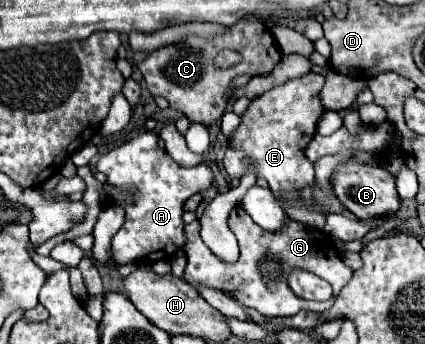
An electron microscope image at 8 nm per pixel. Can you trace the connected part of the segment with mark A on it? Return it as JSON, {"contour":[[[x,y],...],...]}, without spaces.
{"contour":[[[140,133],[126,145],[114,147],[96,163],[96,171],[106,175],[108,185],[114,185],[132,197],[132,203],[126,199],[110,199],[126,213],[124,225],[112,239],[112,251],[118,265],[132,261],[154,263],[160,259],[170,259],[176,251],[184,249],[186,235],[182,207],[194,193],[206,191],[214,183],[212,169],[206,163],[196,167],[178,165],[168,153],[158,147],[158,135],[154,133]]]}

